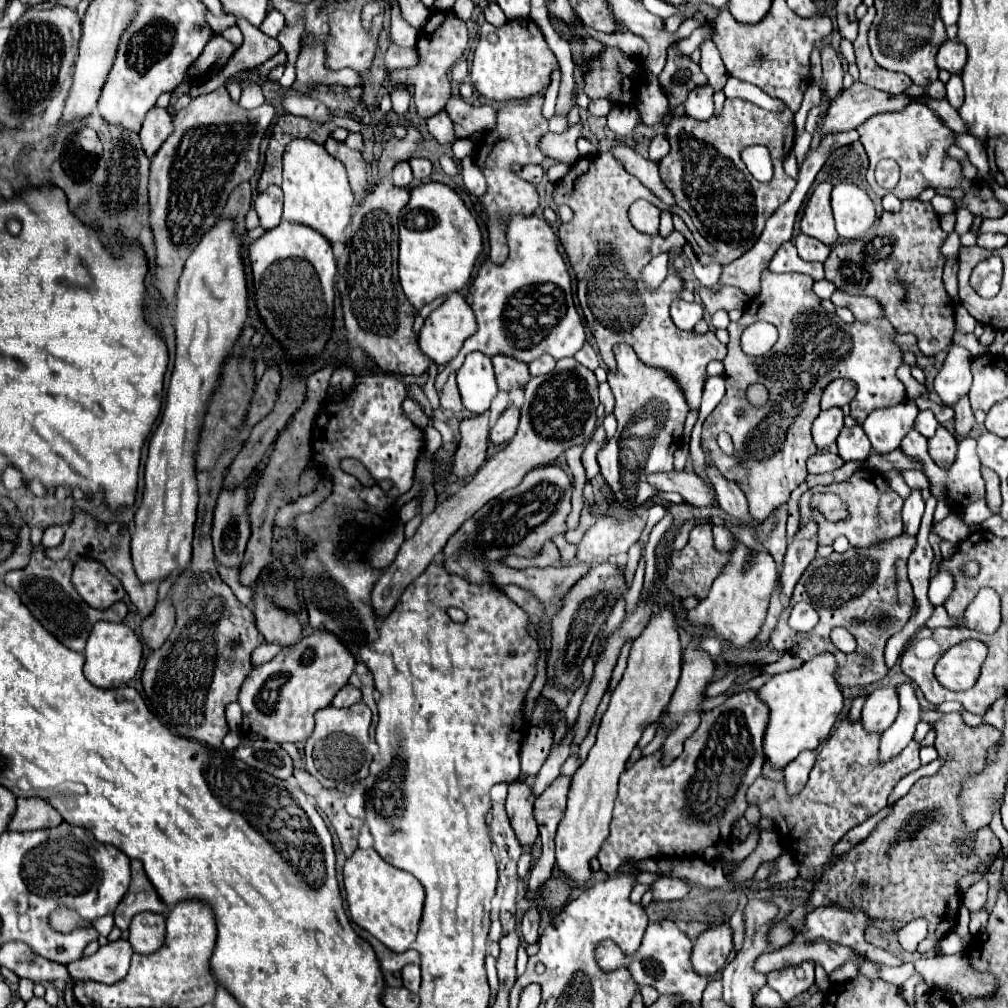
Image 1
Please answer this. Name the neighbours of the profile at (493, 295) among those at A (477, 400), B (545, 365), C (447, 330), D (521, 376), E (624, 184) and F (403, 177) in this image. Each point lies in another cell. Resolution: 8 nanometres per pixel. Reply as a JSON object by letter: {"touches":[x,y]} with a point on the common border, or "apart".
{"A":{"touches":[471,352]},"B":{"touches":[540,356]},"C":{"touches":[469,336]},"D":{"touches":[511,357]},"E":{"touches":[557,236]},"F":"apart"}

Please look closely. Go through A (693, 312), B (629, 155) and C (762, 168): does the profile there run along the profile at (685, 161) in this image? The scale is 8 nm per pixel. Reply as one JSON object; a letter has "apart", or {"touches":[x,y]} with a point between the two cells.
{"A":"apart","B":{"touches":[666,185]},"C":{"touches":[748,169]}}

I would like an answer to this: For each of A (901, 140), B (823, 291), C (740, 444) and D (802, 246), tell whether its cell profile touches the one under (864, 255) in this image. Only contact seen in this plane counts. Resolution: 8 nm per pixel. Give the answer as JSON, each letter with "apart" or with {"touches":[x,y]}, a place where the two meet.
{"A":{"touches":[908,198]},"B":{"touches":[830,282]},"C":{"touches":[890,324]},"D":{"touches":[828,255]}}

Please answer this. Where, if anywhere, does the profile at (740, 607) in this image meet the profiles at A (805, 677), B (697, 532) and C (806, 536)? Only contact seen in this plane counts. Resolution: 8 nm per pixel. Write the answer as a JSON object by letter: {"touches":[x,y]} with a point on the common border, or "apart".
{"A":"apart","B":{"touches":[717,576]},"C":{"touches":[778,580]}}

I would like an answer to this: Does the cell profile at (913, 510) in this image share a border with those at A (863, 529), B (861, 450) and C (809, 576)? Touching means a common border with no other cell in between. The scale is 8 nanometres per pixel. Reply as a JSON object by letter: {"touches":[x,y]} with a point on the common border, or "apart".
{"A":{"touches":[901,517]},"B":"apart","C":{"touches":[909,535]}}

